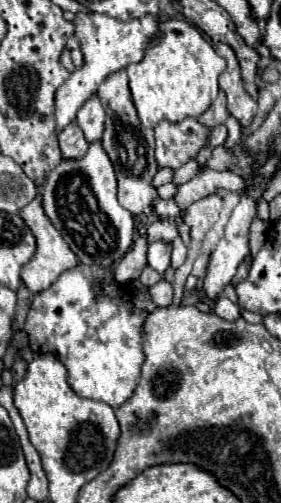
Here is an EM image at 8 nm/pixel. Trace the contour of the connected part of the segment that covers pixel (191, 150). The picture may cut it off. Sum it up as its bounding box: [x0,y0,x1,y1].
[156,118,208,168]

